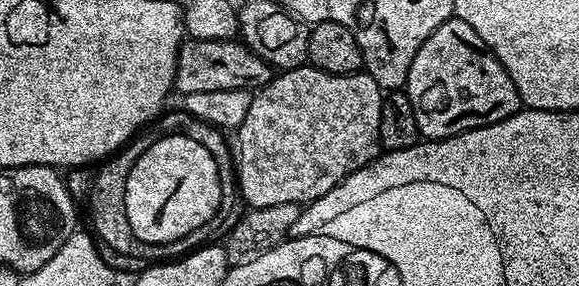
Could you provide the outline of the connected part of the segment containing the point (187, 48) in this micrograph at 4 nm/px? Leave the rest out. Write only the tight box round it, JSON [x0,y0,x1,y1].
[175,40,272,96]

